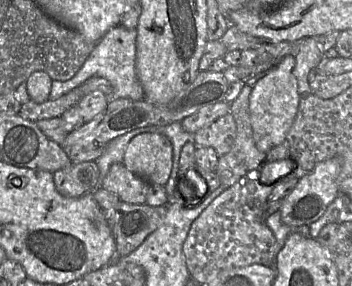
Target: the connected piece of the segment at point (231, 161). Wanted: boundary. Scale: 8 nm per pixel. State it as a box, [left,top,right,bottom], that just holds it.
[215,83,266,189]

